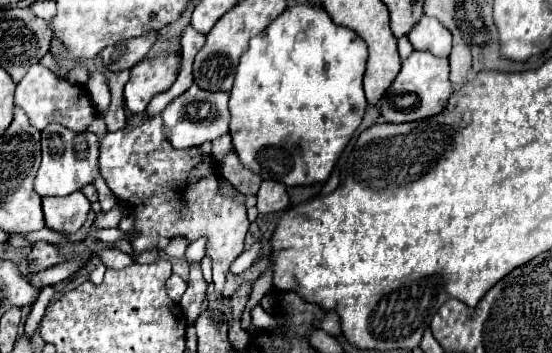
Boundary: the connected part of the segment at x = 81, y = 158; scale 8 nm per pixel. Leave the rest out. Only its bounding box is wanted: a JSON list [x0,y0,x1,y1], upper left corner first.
[35,123,99,197]

